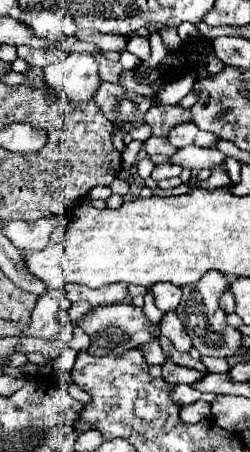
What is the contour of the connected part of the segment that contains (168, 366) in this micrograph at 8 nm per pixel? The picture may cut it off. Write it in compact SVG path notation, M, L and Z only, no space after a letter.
M169 358L163 364L163 380L169 382L169 384L195 384L203 376L205 376L205 372L197 372L197 370L191 370L191 368L177 366Z

